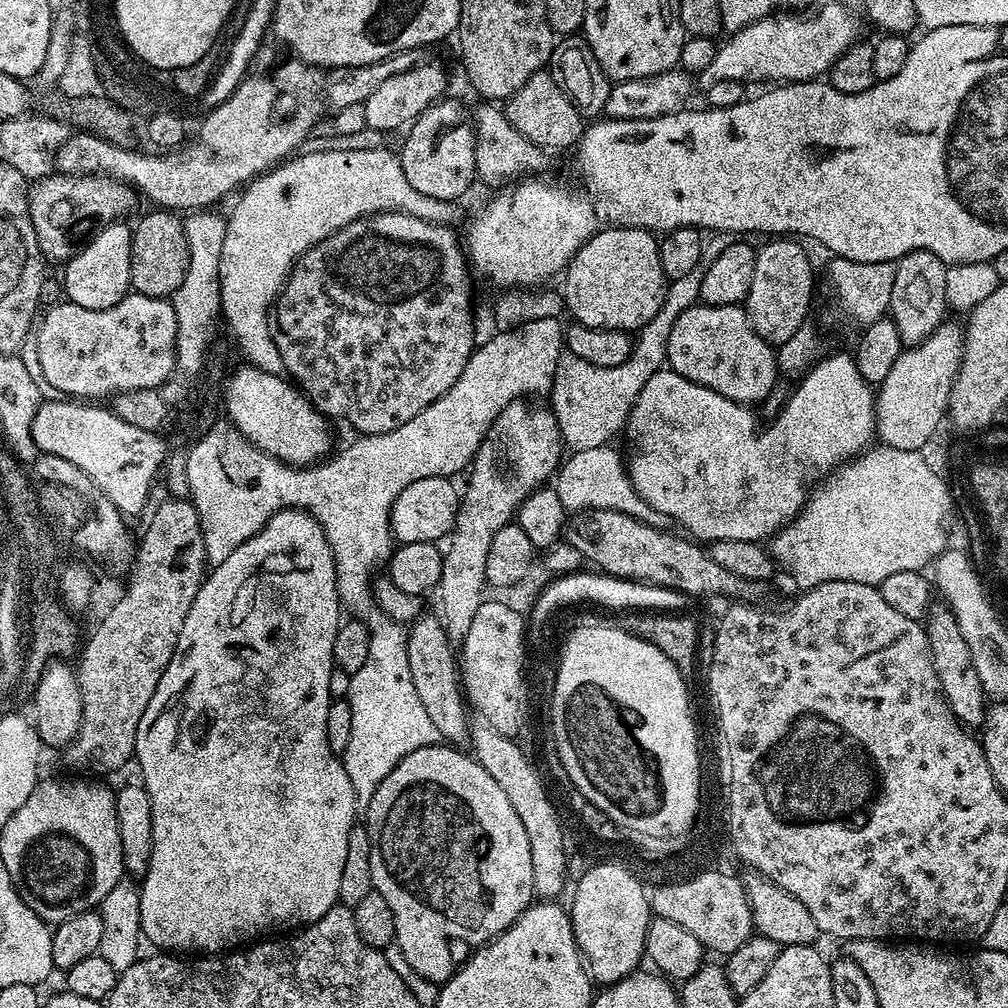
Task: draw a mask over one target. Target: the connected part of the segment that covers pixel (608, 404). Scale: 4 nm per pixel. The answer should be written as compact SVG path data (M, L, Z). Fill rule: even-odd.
M706 238L702 244L701 257L698 258L698 265L694 266L685 277L671 281L665 289L664 300L658 313L650 322L641 327L636 334L631 359L624 362L621 366L600 367L594 366L584 358L578 358L572 352L564 351L555 367L554 382L550 393L550 407L555 414L556 425L559 427L561 441L563 445L572 452L598 448L611 443L612 438L620 431L625 429L630 410L634 402L641 393L643 386L650 380L654 373L661 371L667 361L667 347L670 340L670 333L683 310L690 309L700 300L703 275L711 263L719 257L725 250L725 243L717 243L712 248L712 240Z

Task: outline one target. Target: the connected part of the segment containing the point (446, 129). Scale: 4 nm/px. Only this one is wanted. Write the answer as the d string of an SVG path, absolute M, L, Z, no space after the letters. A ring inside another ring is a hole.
M441 98L431 104L416 120L413 120L407 129L408 137L404 145L398 148L402 174L406 174L406 182L418 190L418 194L426 194L426 198L439 200L460 200L468 192L472 180L477 179L476 174L476 130L470 119L470 112L463 108L456 100Z

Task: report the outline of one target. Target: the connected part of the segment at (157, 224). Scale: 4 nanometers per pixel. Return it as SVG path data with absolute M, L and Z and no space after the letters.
M152 210L132 228L132 253L130 254L130 278L132 292L153 296L159 300L170 298L182 286L186 270L190 266L190 250L186 242L184 220L172 210Z

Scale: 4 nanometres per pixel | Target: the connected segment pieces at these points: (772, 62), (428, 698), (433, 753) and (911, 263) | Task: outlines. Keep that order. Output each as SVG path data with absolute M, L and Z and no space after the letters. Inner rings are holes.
M820 4L807 10L784 10L777 14L769 14L755 20L750 26L731 33L725 44L721 43L716 49L714 59L706 70L698 74L698 84L706 90L714 86L714 82L727 80L772 80L768 82L799 82L801 80L815 80L823 77L851 44L857 43L856 20L840 4Z
M434 614L417 617L410 624L407 633L406 652L410 658L410 678L414 678L414 690L418 693L418 699L426 709L430 722L434 722L441 741L451 742L456 746L463 745L463 740L465 743L470 736L470 716L469 713L464 713L466 706L454 645L449 642L446 630Z
M441 742L431 744L422 750L414 750L414 754L406 754L386 778L382 778L382 786L374 790L366 809L366 827L370 834L372 849L370 850L370 878L372 887L382 898L386 898L386 903L390 910L394 910L394 930L396 931L395 944L406 954L406 962L414 966L422 978L430 982L443 986L452 975L455 974L458 967L458 959L452 953L452 944L448 941L448 936L452 940L461 940L464 944L471 946L483 946L489 940L501 936L511 924L516 923L518 917L526 911L534 900L534 866L530 866L530 841L526 838L526 829L523 828L521 820L518 818L514 806L510 806L510 798L502 791L502 786L486 774L486 770L471 755L468 756L456 746L449 746Z
M914 250L900 260L895 261L896 273L894 274L894 291L890 294L888 312L894 326L898 326L898 338L901 345L911 346L921 344L938 325L945 323L944 312L949 311L948 285L949 265L938 258L930 250Z

